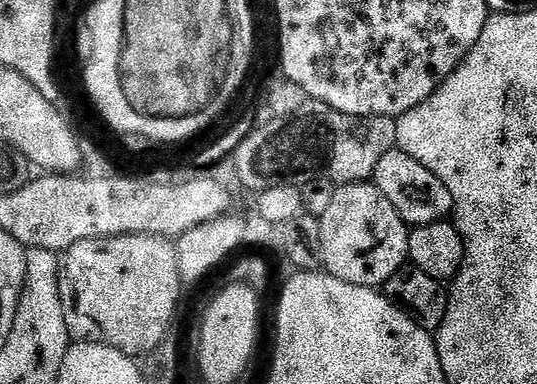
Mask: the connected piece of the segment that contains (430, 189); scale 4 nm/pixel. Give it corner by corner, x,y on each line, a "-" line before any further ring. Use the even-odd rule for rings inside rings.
398,148
381,156
381,164
377,164
375,169
373,185
383,193
385,200
389,200
389,204
393,204
393,208
397,208
411,228
448,221
456,207
453,196
449,196
449,188
445,188
445,184
441,184
441,180
437,180
437,176
433,176
425,164
417,164
413,156

